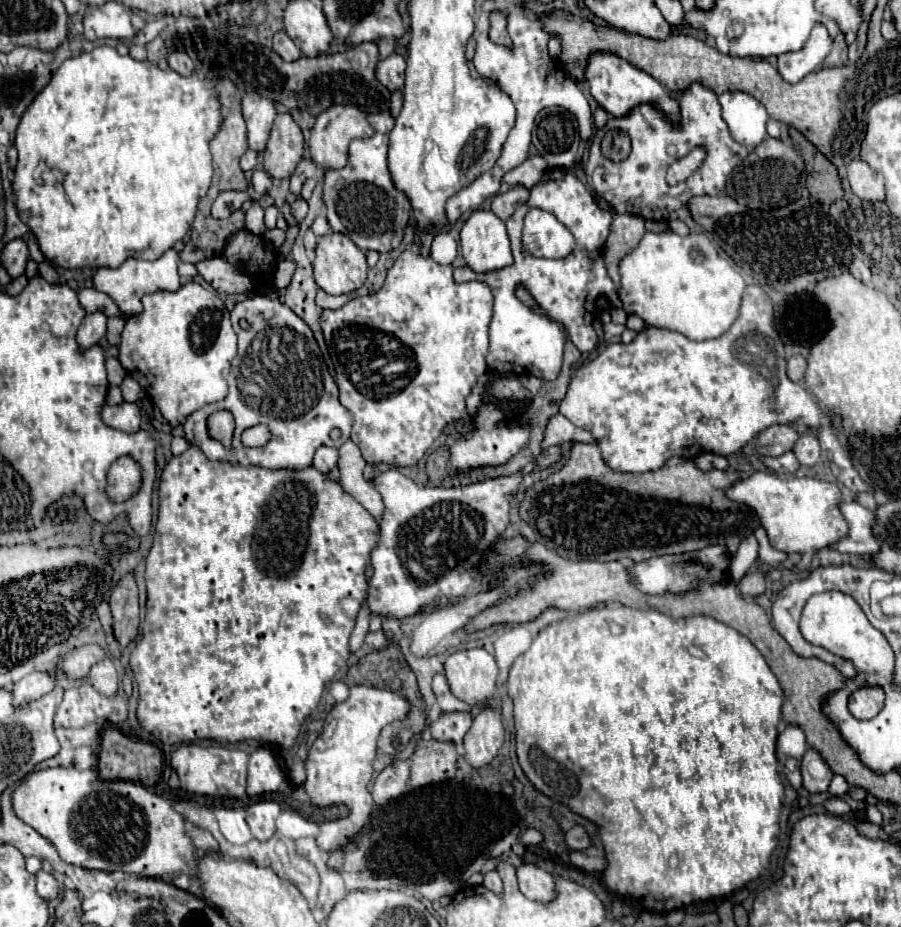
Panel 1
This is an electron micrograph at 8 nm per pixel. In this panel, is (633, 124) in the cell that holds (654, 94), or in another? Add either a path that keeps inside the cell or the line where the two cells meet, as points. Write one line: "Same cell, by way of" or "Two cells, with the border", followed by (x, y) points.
Two cells, with the border (613, 117), (627, 117), (637, 106), (650, 104), (672, 123), (679, 123), (681, 115), (678, 97)

